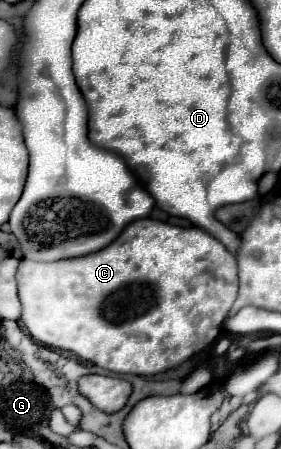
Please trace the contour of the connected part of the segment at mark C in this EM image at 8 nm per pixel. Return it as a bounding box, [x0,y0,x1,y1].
[16,218,238,376]

